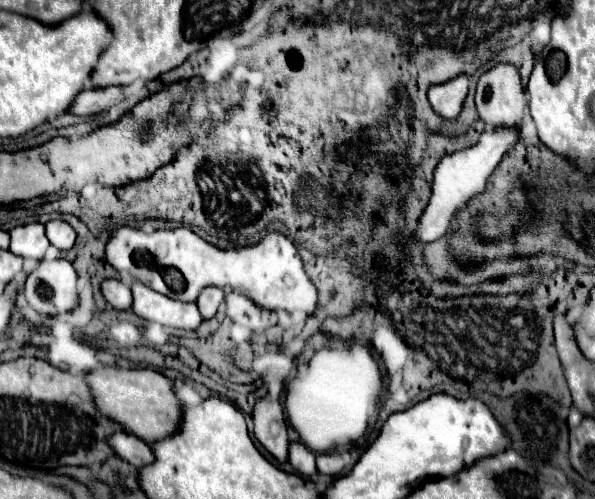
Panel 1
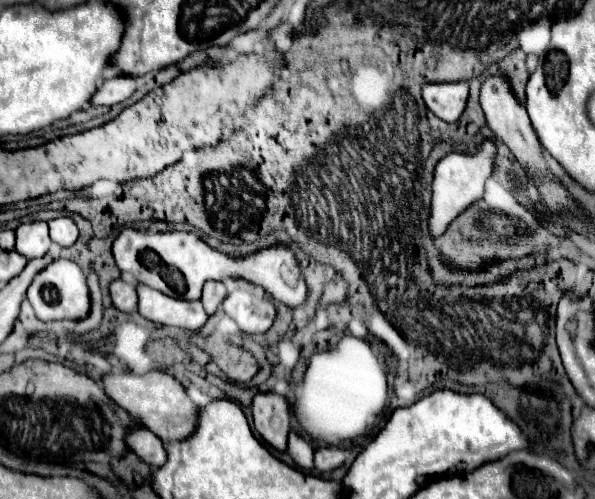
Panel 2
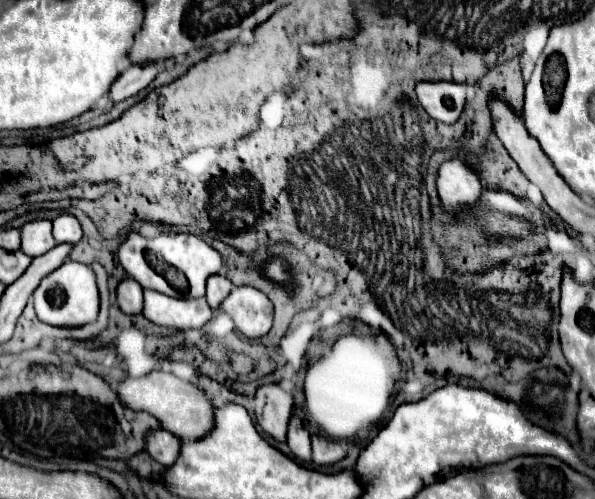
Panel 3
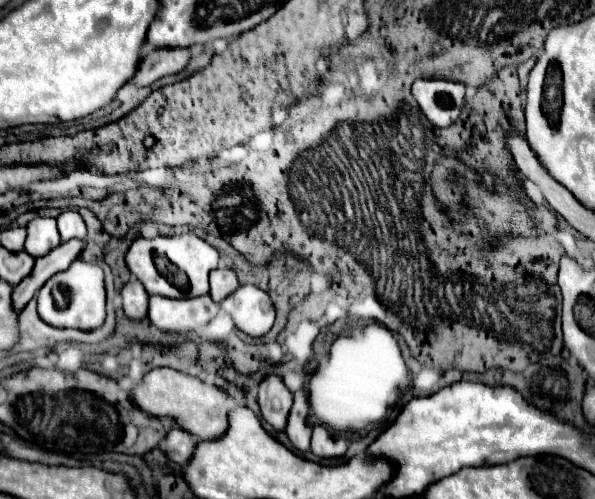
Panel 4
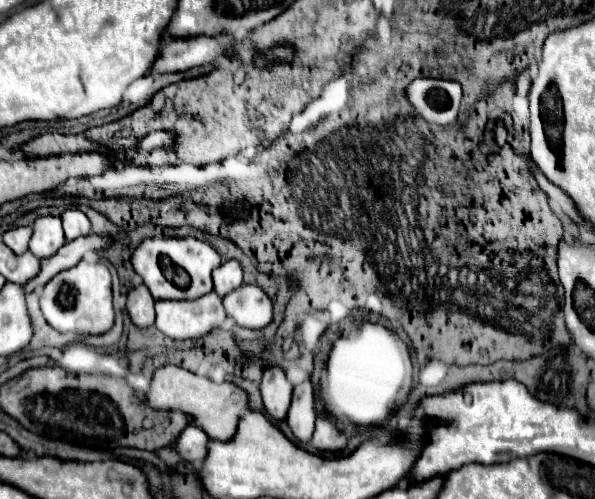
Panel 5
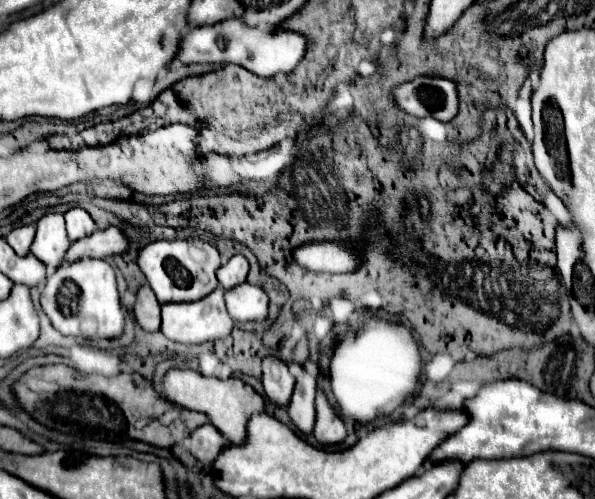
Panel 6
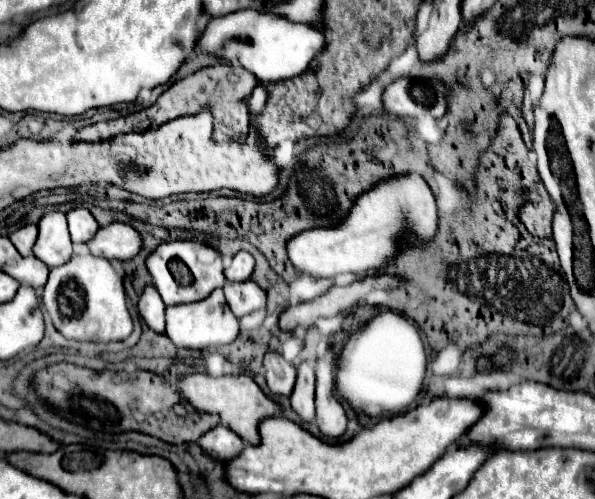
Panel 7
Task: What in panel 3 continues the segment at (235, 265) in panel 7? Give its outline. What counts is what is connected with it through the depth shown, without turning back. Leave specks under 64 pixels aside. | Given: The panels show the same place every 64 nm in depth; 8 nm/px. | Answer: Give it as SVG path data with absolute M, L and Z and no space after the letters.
M216 274L208 278L206 284L206 300L212 308L218 308L222 304L222 300L232 292L234 284L224 276L224 274Z

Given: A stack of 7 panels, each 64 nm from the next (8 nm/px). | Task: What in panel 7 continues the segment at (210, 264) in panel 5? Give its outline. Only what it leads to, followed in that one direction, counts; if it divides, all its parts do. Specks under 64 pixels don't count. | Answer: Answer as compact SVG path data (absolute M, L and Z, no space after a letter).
M176 240L160 244L156 252L146 260L146 266L152 274L152 284L160 292L166 306L204 300L204 296L210 296L216 288L222 288L226 284L222 254L216 248L196 240Z

